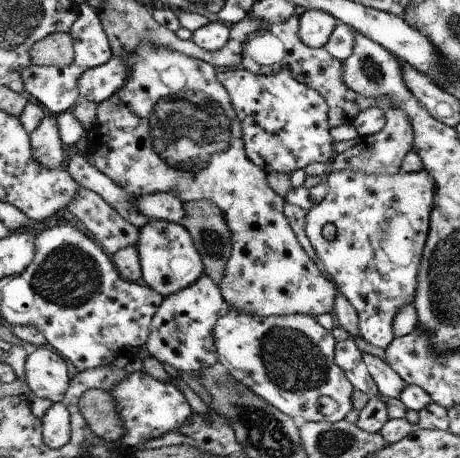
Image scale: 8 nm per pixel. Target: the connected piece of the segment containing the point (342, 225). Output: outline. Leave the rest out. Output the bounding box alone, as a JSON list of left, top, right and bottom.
[305,170,434,350]

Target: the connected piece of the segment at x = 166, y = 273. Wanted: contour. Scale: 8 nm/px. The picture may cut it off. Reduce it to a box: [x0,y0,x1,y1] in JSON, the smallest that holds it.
[136,219,204,298]

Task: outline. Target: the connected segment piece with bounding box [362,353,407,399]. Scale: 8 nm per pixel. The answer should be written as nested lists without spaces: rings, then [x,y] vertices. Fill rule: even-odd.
[[[362,353],[362,359],[366,364],[366,369],[371,379],[374,380],[377,386],[379,395],[386,396],[386,398],[399,399],[402,390],[407,386],[404,380],[380,358]]]

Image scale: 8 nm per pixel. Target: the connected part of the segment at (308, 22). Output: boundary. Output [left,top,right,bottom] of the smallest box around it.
[298,9,338,48]

